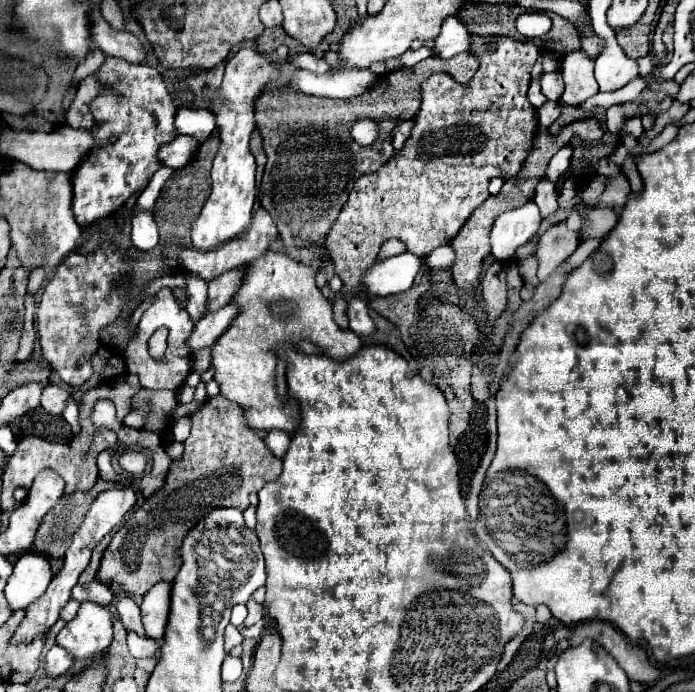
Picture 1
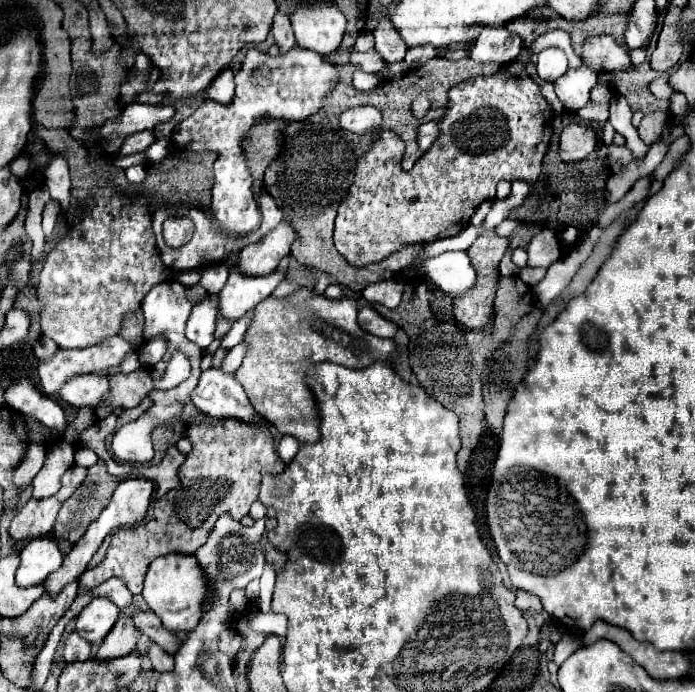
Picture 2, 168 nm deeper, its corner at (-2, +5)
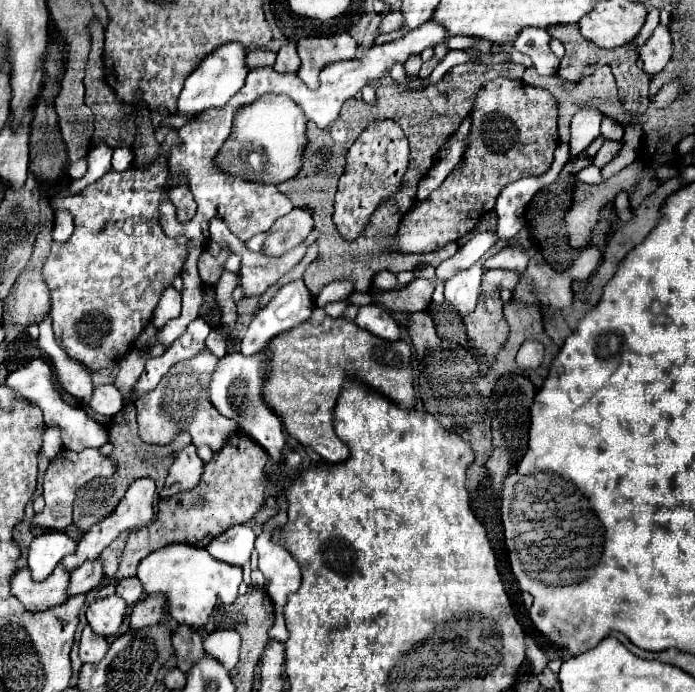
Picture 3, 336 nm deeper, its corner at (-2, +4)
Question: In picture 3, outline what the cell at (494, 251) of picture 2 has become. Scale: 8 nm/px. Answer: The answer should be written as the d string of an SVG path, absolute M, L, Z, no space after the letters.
M481 296L473 314L467 314L463 318L463 324L467 328L467 336L471 346L475 348L475 354L481 354L483 362L491 366L495 362L495 354L505 344L509 334L509 326L503 316L501 296Z

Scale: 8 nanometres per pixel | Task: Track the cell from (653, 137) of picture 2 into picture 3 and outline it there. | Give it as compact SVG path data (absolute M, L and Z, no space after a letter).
M605 140L603 146L601 146L601 150L595 154L593 164L599 166L599 168L603 168L609 160L615 158L615 154L617 154L621 148L623 148L623 140Z

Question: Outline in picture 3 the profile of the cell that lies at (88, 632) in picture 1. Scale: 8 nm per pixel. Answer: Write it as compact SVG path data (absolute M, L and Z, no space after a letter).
M117 594L107 598L97 598L87 608L87 622L95 634L115 636L119 632L125 612L127 612L127 604Z

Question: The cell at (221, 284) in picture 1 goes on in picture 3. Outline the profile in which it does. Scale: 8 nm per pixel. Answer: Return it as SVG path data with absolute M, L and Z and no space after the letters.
M293 208L289 214L281 216L267 234L267 240L263 244L265 256L281 256L295 246L299 246L313 230L313 218L309 210L297 210Z

